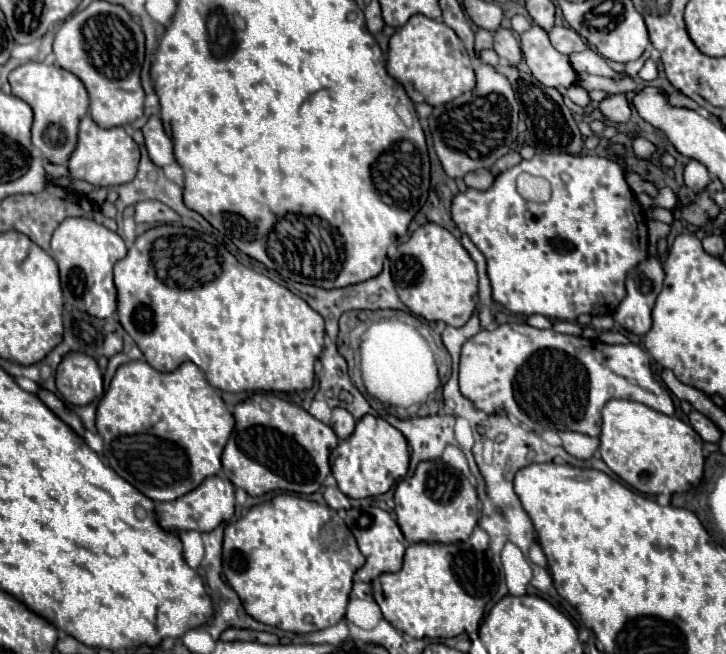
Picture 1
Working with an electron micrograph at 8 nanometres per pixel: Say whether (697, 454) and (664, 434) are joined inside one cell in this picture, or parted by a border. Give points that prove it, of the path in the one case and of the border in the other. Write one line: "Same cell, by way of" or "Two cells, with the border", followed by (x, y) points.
Same cell, by way of (684, 439)

